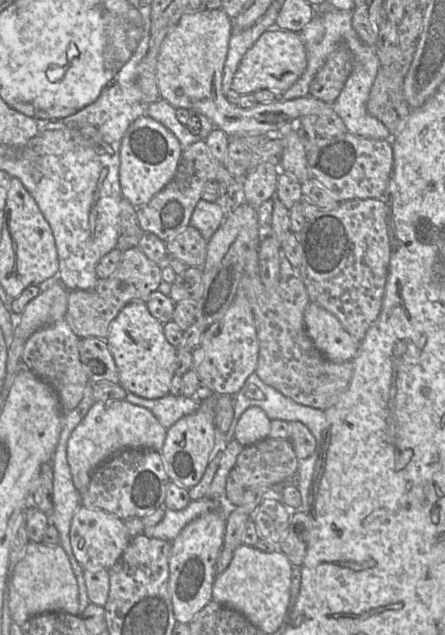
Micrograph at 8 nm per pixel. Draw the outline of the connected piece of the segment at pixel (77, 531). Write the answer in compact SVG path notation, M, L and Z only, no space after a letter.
M81 505L73 516L70 528L71 547L84 570L110 569L121 557L130 539L123 520L102 509L91 509Z

